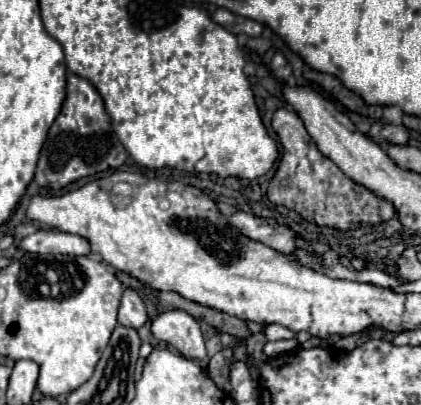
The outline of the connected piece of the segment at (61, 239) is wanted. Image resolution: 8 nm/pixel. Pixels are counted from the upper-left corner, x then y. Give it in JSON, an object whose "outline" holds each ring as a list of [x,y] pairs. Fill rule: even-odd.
{"outline":[[[58,229],[36,231],[22,239],[22,249],[28,253],[62,253],[62,255],[90,255],[88,239]]]}

